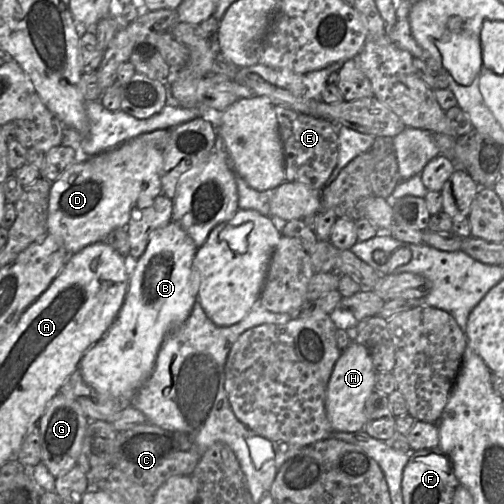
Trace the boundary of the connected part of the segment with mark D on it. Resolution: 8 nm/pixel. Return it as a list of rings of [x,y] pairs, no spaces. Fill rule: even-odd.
[[[135,138],[99,155],[79,158],[51,183],[47,233],[60,238],[71,254],[78,253],[90,244],[104,241],[111,231],[128,225],[133,208],[149,207],[156,197],[162,195],[163,166],[163,151]]]

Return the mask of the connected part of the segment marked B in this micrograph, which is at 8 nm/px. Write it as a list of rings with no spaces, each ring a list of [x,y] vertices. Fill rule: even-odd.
[[[174,221],[153,232],[145,252],[136,260],[123,305],[115,321],[79,363],[83,379],[97,392],[129,405],[133,396],[149,378],[164,340],[189,318],[198,300],[200,275],[194,266],[197,251],[192,238]]]

